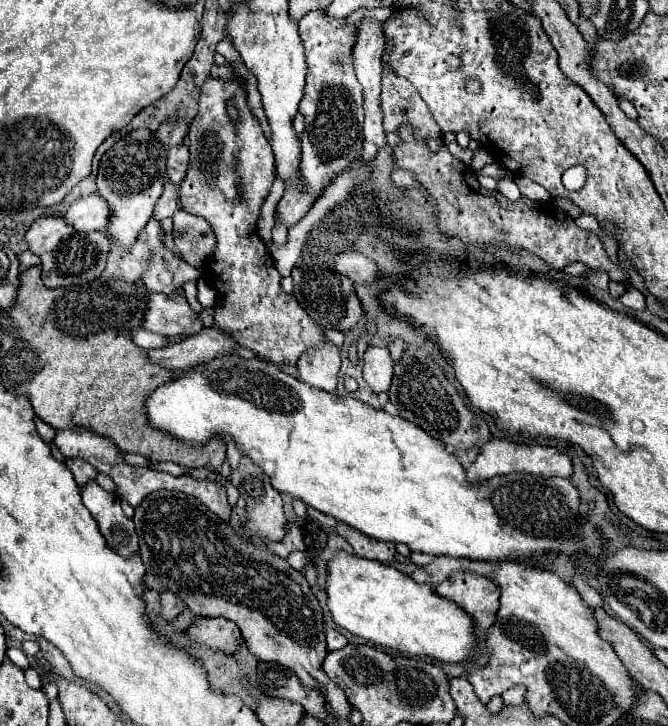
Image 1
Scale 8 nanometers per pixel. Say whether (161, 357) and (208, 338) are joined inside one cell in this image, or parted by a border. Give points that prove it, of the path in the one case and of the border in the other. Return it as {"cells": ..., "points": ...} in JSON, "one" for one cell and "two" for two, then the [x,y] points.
{"cells":"one","points":[[184,351]]}

